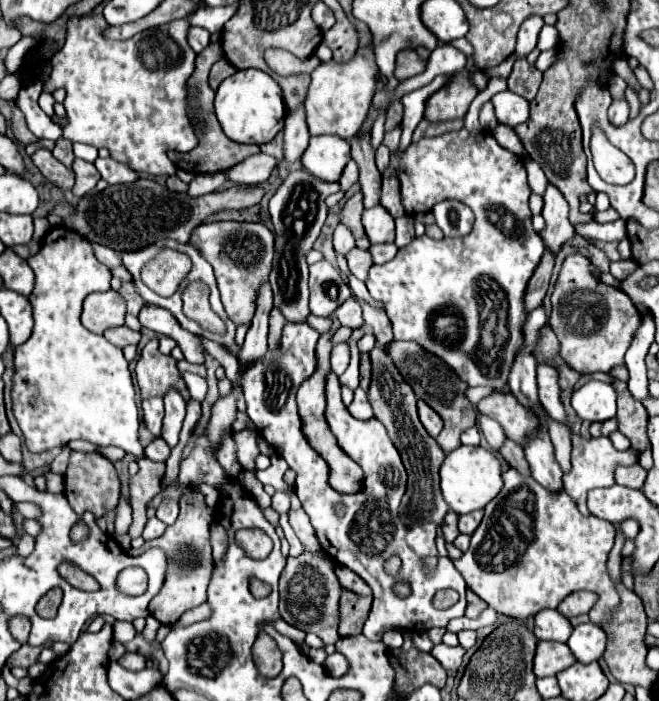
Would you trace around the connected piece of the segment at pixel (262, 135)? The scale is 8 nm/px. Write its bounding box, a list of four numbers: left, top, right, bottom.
[215,70,287,144]

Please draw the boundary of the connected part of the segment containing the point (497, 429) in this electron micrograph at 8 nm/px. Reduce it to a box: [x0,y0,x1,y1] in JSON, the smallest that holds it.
[477,412,505,450]

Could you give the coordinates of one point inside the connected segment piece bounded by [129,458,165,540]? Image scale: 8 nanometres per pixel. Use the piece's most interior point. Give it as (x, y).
(145, 484)

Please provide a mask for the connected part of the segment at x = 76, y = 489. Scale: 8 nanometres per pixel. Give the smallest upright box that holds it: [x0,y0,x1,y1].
[65,452,119,518]

